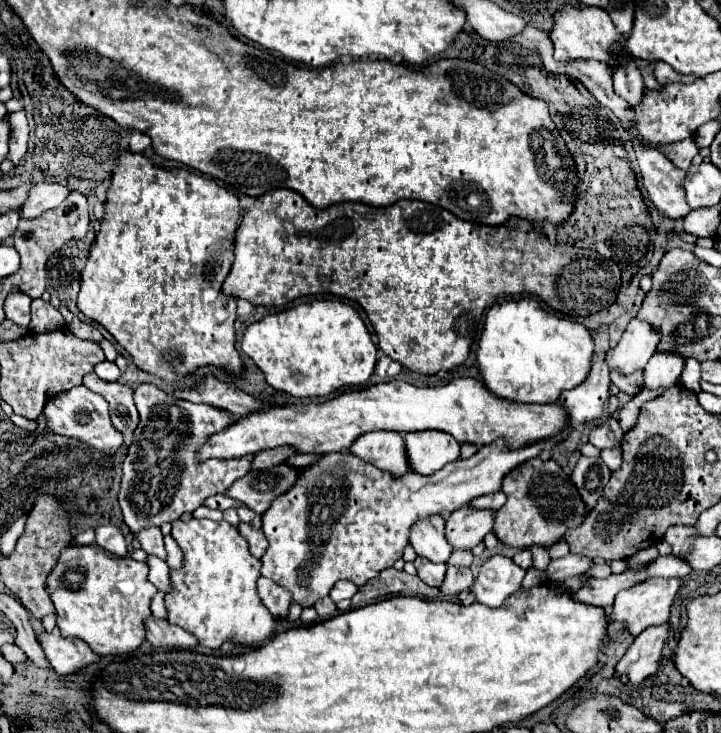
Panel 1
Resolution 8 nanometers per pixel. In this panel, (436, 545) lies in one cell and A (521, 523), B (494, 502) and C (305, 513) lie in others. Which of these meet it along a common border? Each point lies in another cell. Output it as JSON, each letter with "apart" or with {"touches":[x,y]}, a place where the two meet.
{"A":"apart","B":"apart","C":{"touches":[422,519]}}

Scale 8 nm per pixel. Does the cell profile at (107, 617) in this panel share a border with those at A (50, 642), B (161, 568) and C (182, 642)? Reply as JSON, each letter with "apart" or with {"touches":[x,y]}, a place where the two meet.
{"A":{"touches":[79,639]},"B":{"touches":[148,577]},"C":{"touches":[144,626]}}

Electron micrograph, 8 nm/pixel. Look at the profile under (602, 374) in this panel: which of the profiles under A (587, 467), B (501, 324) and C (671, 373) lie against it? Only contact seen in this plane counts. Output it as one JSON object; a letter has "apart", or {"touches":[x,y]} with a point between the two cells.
{"A":"apart","B":{"touches":[578,384]},"C":"apart"}

